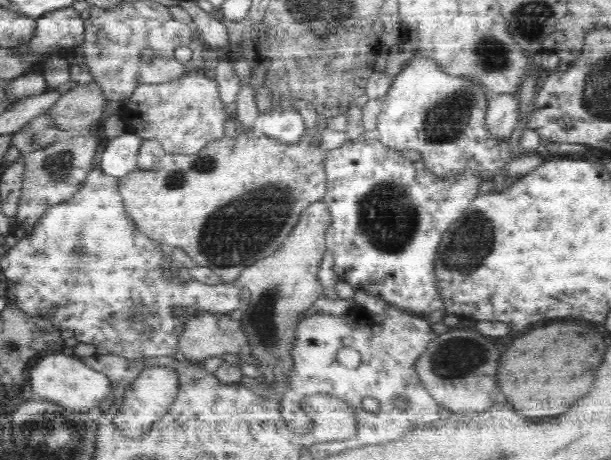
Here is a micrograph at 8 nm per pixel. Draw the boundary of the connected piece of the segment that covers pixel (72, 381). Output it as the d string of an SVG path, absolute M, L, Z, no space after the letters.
M69 351L44 356L29 372L27 393L36 393L38 399L57 403L72 413L90 411L92 407L96 407L102 399L108 396L106 393L111 389L110 380L106 375L84 365L79 356L73 355Z

